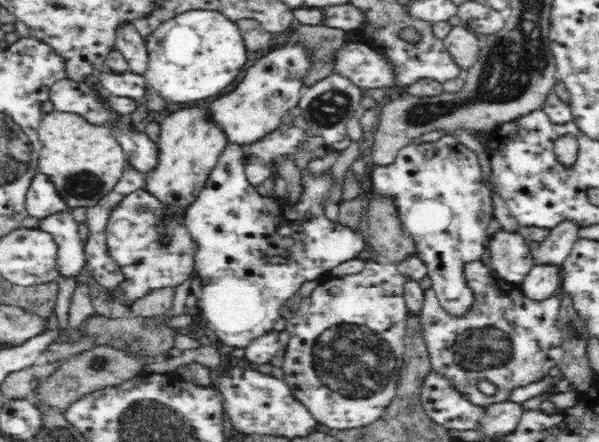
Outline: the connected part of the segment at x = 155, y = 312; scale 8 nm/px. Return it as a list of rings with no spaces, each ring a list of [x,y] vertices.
[[[176,286],[151,290],[146,296],[139,298],[129,306],[129,315],[141,319],[152,319],[156,316],[166,315],[171,307],[174,294],[176,294]]]

